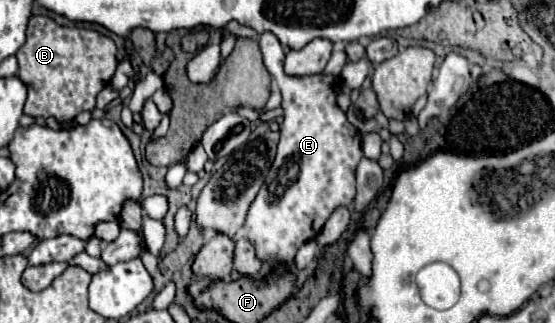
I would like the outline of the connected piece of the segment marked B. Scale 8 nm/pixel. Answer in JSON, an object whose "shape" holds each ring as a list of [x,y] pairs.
{"shape":[[[33,16],[27,24],[27,42],[17,52],[17,78],[27,86],[23,112],[29,116],[65,122],[95,108],[95,96],[109,84],[117,68],[117,46],[109,36],[87,28],[59,26],[49,16]]]}

